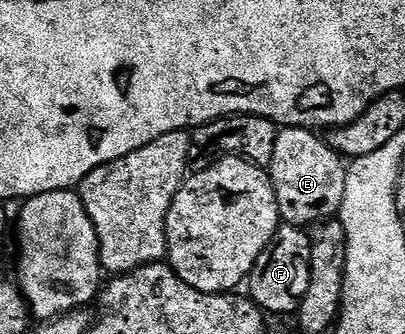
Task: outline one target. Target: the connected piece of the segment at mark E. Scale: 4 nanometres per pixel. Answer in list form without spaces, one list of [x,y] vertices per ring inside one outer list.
[[[281,128],[274,139],[274,155],[272,162],[266,167],[266,172],[272,182],[272,190],[276,196],[280,220],[283,224],[311,227],[319,222],[335,218],[339,214],[344,194],[346,165],[340,154],[335,153],[328,146],[327,140],[313,130]]]

